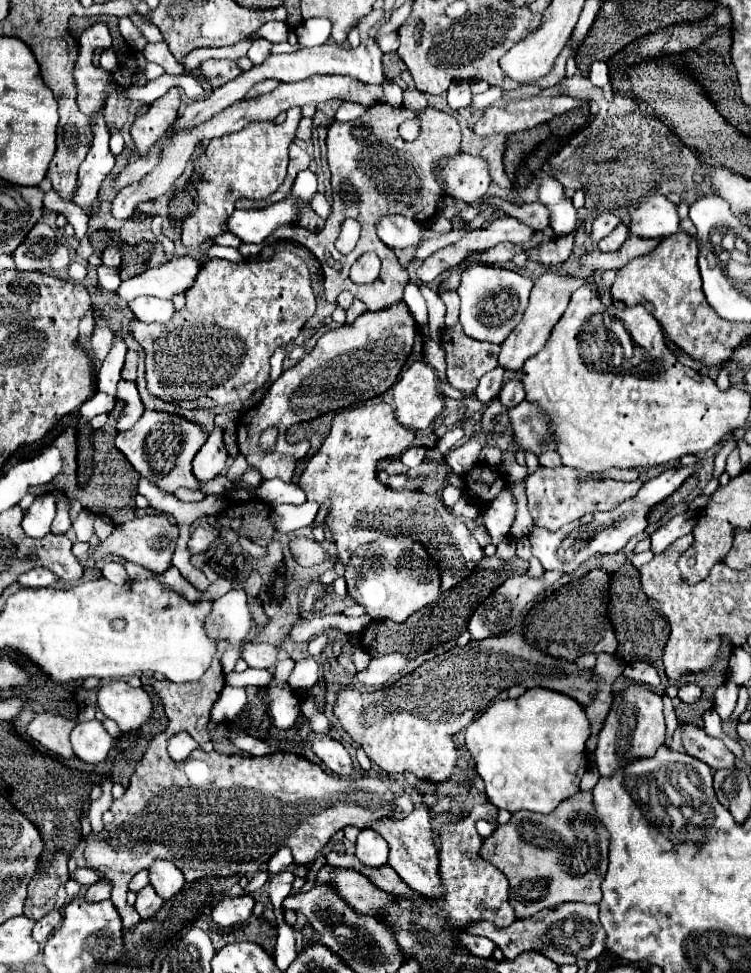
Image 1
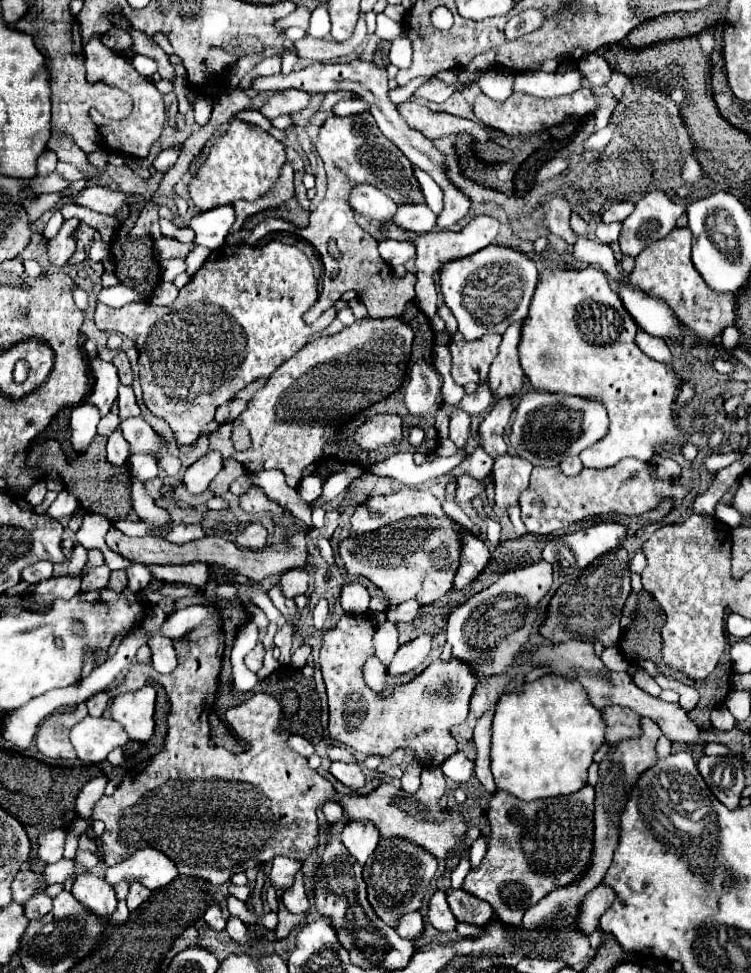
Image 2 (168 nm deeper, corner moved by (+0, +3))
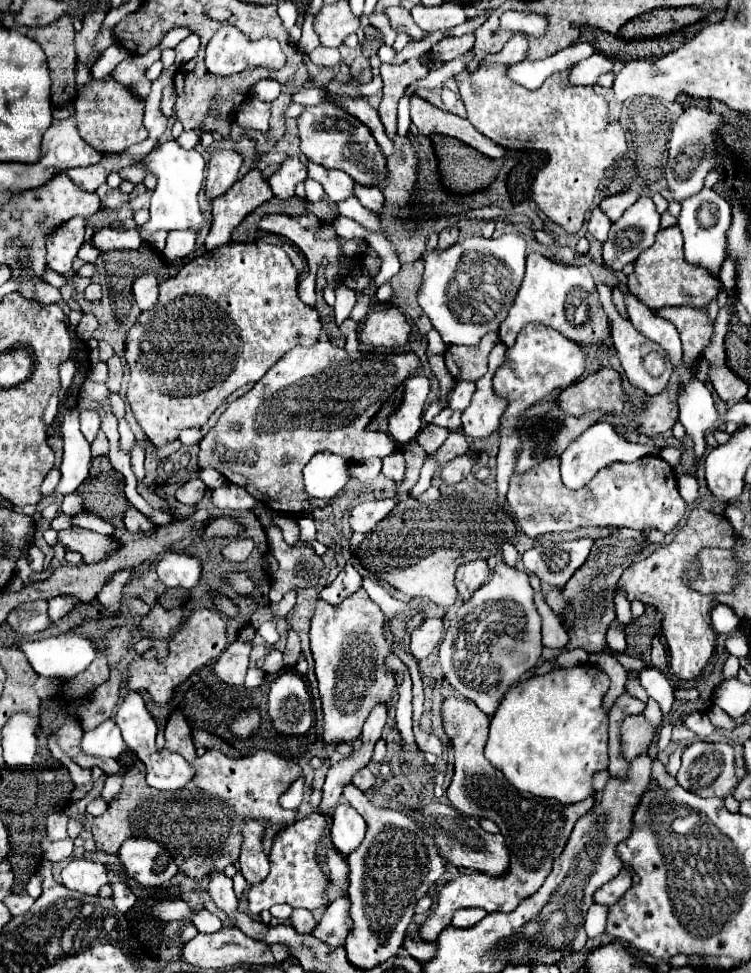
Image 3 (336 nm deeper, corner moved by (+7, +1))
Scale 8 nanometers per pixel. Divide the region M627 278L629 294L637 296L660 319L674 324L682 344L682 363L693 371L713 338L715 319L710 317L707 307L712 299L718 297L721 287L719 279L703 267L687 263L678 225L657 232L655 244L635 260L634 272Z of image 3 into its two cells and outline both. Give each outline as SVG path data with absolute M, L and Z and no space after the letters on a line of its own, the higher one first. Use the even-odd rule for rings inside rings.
M678 225L660 229L655 244L642 252L635 260L634 272L627 276L629 294L637 296L647 308L660 309L680 305L708 307L718 297L721 283L703 267L687 263L683 251L683 236Z
M680 305L653 311L660 319L674 324L682 344L682 363L693 371L711 344L715 319L710 317L707 307Z

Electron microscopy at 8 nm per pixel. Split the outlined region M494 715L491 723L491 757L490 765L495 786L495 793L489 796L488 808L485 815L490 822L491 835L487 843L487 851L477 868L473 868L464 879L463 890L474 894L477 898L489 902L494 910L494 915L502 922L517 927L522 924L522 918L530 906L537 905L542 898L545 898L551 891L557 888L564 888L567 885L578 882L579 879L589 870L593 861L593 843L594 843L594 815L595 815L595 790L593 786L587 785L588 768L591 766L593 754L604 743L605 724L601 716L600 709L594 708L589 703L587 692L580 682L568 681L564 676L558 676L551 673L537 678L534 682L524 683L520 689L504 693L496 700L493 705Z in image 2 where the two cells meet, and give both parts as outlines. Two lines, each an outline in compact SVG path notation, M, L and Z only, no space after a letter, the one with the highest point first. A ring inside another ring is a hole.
M547 672L534 682L524 683L516 691L502 694L493 707L490 770L497 791L531 802L574 794L587 785L593 754L604 743L605 724L600 709L589 703L587 692L580 682L568 681L564 676Z
M585 785L578 792L525 802L519 798L495 791L488 799L485 815L490 822L491 835L487 851L477 868L473 868L464 879L463 890L489 902L494 915L502 922L517 927L530 906L537 905L551 891L578 882L589 870L593 861L595 790Z

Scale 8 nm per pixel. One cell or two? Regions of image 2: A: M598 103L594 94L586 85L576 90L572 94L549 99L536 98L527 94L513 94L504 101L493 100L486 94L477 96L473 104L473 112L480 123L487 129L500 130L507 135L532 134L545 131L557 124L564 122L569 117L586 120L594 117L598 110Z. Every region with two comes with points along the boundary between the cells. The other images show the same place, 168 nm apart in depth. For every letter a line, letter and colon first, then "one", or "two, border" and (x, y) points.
A: one

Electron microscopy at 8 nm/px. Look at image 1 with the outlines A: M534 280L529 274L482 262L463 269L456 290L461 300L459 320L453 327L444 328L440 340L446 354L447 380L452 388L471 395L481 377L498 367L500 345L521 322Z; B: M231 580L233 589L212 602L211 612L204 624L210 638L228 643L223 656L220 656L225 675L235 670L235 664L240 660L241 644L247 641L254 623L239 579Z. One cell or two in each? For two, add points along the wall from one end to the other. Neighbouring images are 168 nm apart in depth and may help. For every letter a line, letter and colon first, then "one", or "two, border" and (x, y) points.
A: two, border (458, 323), (462, 330), (472, 338), (495, 342), (499, 346)
B: one

